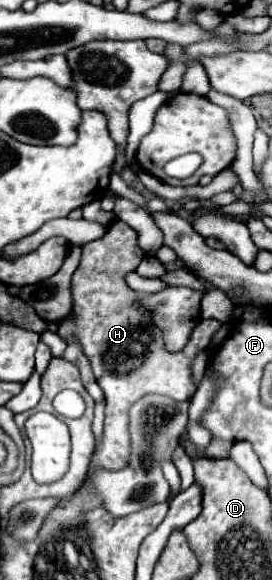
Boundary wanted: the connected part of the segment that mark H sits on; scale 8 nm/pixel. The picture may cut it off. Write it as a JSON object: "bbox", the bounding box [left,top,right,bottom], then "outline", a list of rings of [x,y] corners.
{"bbox":[59,221,221,473],"outline":[[[113,221],[107,229],[107,233],[101,239],[89,241],[83,247],[83,255],[81,255],[81,263],[77,267],[77,271],[73,273],[73,299],[75,299],[75,319],[71,323],[67,323],[65,327],[59,327],[59,335],[63,339],[67,339],[71,333],[77,335],[79,343],[83,345],[85,355],[91,361],[95,379],[99,383],[99,387],[105,393],[105,431],[103,431],[103,443],[99,447],[99,451],[93,455],[93,463],[91,463],[91,471],[93,473],[95,467],[105,467],[105,469],[121,469],[127,467],[129,457],[131,457],[131,433],[129,433],[129,409],[135,401],[139,401],[141,397],[149,395],[149,393],[157,393],[157,395],[165,395],[173,401],[187,401],[191,399],[191,395],[195,393],[195,385],[189,373],[189,363],[195,357],[197,351],[203,351],[211,345],[213,335],[221,329],[221,321],[217,319],[203,319],[199,323],[199,327],[193,331],[187,347],[179,353],[167,353],[163,349],[163,339],[157,331],[157,327],[151,325],[149,315],[141,313],[139,309],[133,307],[135,301],[135,291],[131,291],[123,279],[125,273],[135,271],[137,265],[143,259],[143,249],[137,243],[137,233],[123,221]]]}

